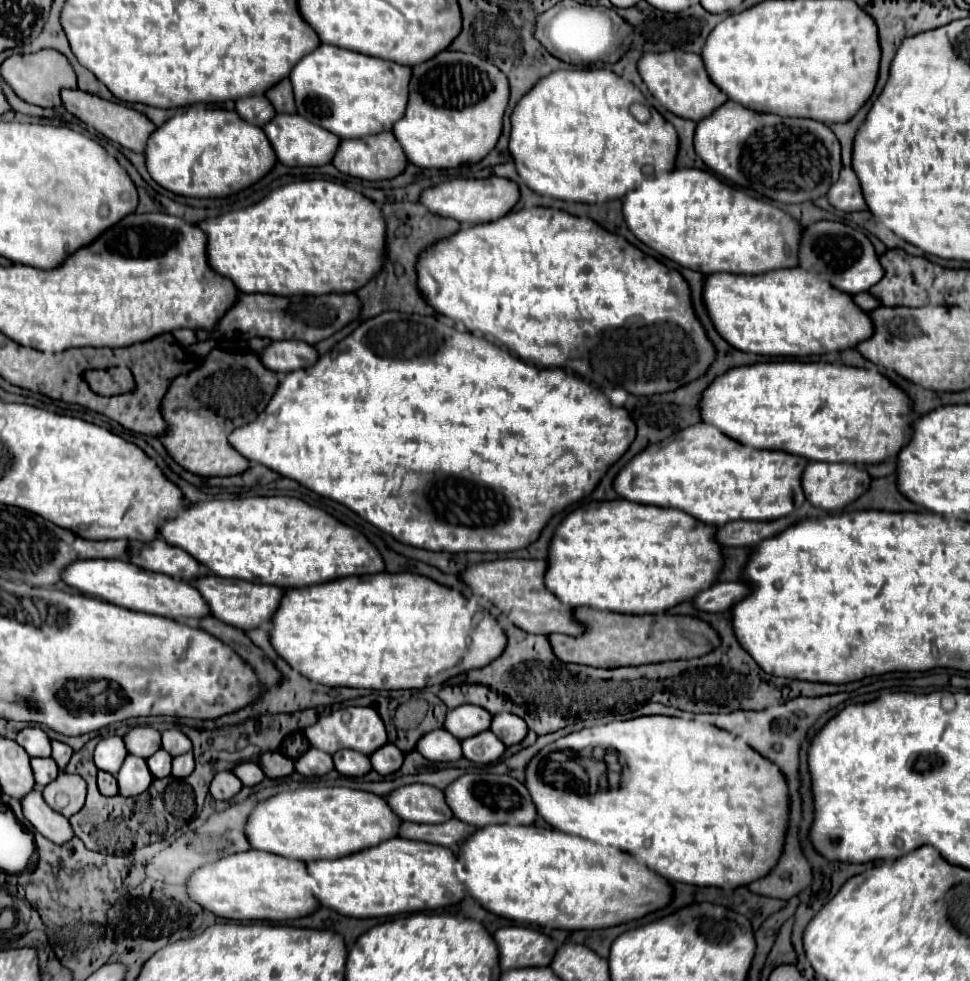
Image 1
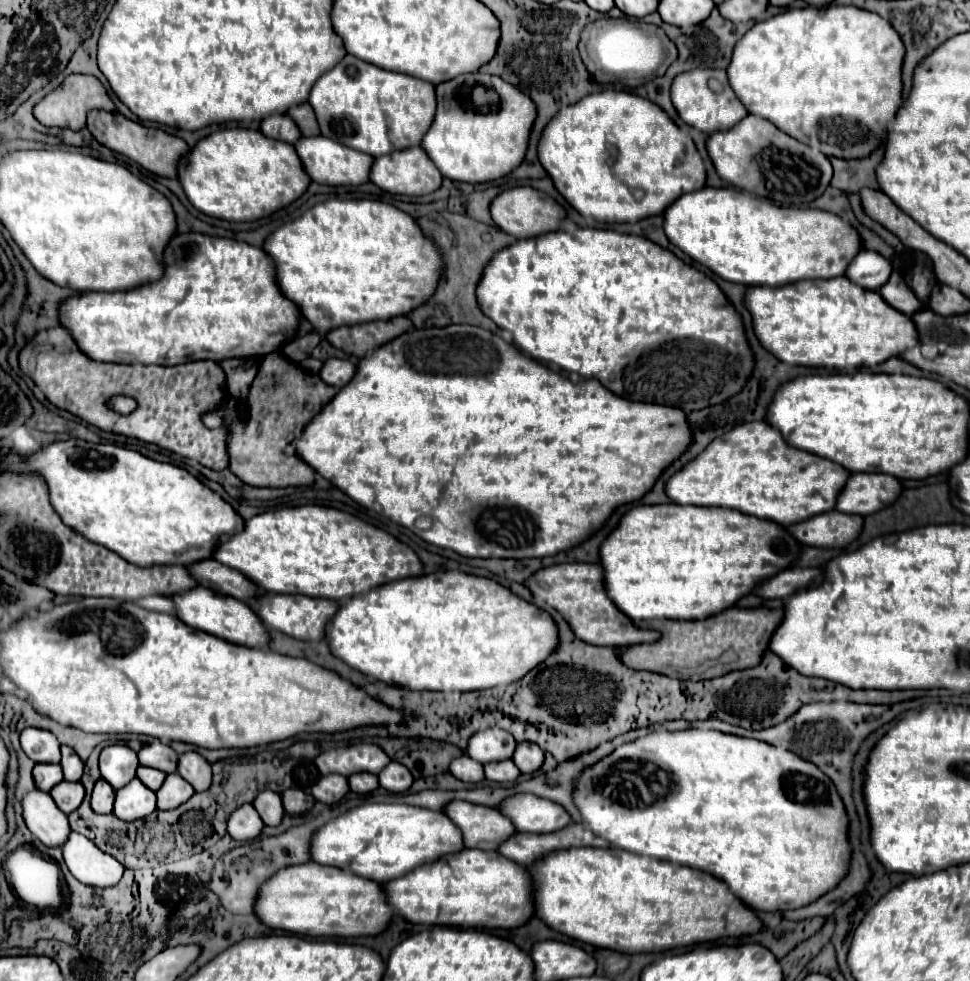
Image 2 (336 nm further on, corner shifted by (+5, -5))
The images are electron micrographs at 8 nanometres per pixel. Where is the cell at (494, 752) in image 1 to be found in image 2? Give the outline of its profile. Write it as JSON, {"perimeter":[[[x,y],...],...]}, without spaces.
{"perimeter":[[[511,760],[485,764],[485,778],[493,782],[513,782],[519,778],[519,774],[519,768]]]}

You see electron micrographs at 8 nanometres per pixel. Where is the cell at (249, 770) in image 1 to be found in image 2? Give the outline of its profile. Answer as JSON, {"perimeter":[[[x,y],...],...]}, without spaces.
{"perimeter":[[[265,790],[255,798],[253,806],[267,826],[279,826],[281,824],[285,810],[283,810],[279,794],[273,794],[271,790]]]}

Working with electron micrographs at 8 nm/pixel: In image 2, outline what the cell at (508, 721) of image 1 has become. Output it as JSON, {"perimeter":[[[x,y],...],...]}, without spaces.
{"perimeter":[[[529,742],[517,744],[517,750],[513,754],[513,762],[517,764],[517,768],[523,774],[533,774],[535,770],[539,770],[543,766],[543,760],[545,760],[543,750],[539,746],[529,744]]]}

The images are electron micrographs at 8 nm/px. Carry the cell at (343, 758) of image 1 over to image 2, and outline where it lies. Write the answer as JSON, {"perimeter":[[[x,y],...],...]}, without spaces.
{"perimeter":[[[361,772],[361,774],[349,776],[349,786],[351,786],[351,790],[357,792],[357,794],[369,794],[369,792],[373,792],[373,790],[379,786],[379,780],[377,780],[375,774]]]}

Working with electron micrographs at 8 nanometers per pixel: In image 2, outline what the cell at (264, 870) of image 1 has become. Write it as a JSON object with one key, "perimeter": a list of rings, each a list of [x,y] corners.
{"perimeter":[[[317,862],[289,866],[269,878],[259,890],[255,912],[269,928],[313,938],[377,936],[393,920],[393,910],[389,908],[379,882],[357,876],[351,870],[339,870]]]}

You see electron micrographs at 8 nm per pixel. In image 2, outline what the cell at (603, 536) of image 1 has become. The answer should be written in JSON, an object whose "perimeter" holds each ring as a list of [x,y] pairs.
{"perimeter":[[[681,504],[635,506],[611,532],[601,546],[601,564],[605,568],[605,588],[609,598],[633,620],[675,618],[699,620],[731,608],[737,600],[753,592],[761,582],[787,570],[799,560],[803,544],[789,534],[785,526],[757,516],[745,516],[729,508],[699,508]]]}

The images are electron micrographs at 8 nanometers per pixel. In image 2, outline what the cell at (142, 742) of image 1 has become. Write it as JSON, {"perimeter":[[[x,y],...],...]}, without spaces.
{"perimeter":[[[153,740],[151,744],[139,750],[141,766],[157,768],[157,770],[163,770],[165,774],[177,772],[177,760],[179,760],[179,754],[171,746],[161,744],[159,740]]]}

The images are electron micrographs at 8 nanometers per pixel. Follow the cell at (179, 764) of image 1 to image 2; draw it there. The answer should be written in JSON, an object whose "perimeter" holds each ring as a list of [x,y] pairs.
{"perimeter":[[[169,774],[163,782],[163,786],[157,790],[157,808],[159,810],[173,810],[187,802],[195,790],[179,776],[179,774]]]}

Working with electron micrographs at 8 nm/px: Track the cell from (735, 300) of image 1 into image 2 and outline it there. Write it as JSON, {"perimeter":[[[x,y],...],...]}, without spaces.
{"perimeter":[[[845,276],[831,278],[831,280],[801,280],[801,282],[779,286],[779,288],[771,288],[771,286],[749,288],[745,296],[745,304],[749,312],[753,314],[755,334],[761,340],[761,344],[781,362],[787,362],[793,366],[833,368],[841,372],[869,370],[917,346],[919,342],[911,316],[899,314],[893,306],[883,302],[879,292],[865,290],[853,284]]]}

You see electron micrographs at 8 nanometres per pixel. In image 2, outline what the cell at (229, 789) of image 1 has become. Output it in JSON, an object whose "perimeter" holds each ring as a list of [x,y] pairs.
{"perimeter":[[[249,804],[249,806],[241,806],[241,810],[235,810],[229,818],[229,828],[227,832],[231,834],[233,840],[237,842],[249,842],[255,840],[261,830],[263,830],[263,820],[257,814],[257,810]]]}

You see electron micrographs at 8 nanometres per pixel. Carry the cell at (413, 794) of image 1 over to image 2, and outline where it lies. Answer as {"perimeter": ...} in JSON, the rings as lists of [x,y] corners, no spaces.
{"perimeter":[[[451,802],[445,814],[461,828],[465,846],[479,850],[497,850],[517,830],[513,822],[497,808],[469,802]]]}

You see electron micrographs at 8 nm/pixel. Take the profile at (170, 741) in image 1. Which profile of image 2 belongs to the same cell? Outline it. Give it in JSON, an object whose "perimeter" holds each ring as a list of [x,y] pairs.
{"perimeter":[[[187,752],[179,758],[177,774],[183,776],[195,792],[205,792],[211,786],[211,764],[197,752]]]}

